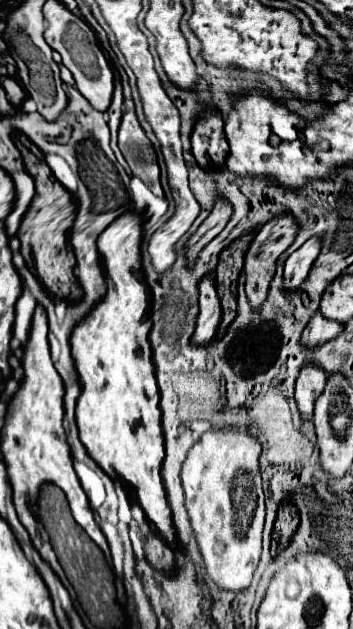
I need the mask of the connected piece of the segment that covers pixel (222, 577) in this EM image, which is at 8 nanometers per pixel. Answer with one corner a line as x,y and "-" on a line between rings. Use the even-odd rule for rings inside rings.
207,431
183,463
181,481
189,521
207,575
223,591
245,591
261,557
265,497
259,473
261,445
243,431

